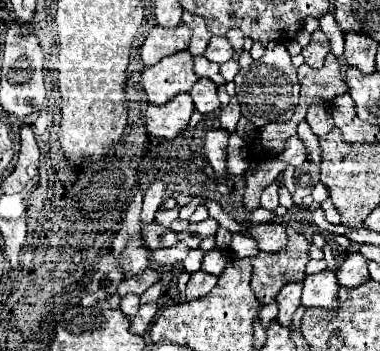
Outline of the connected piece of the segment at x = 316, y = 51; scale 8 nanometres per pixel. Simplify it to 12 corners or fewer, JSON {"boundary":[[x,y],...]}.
{"boundary":[[317,29],[307,47],[305,63],[321,67],[329,53],[329,39]]}

